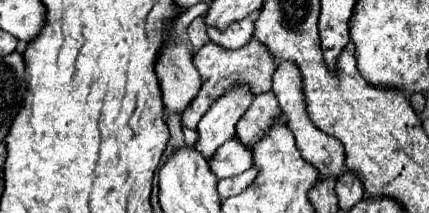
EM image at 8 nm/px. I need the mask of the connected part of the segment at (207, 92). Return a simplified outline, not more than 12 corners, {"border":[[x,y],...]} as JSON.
{"border":[[254,38],[238,50],[208,42],[194,54],[202,86],[182,112],[196,128],[238,80],[272,88],[274,58]]}

